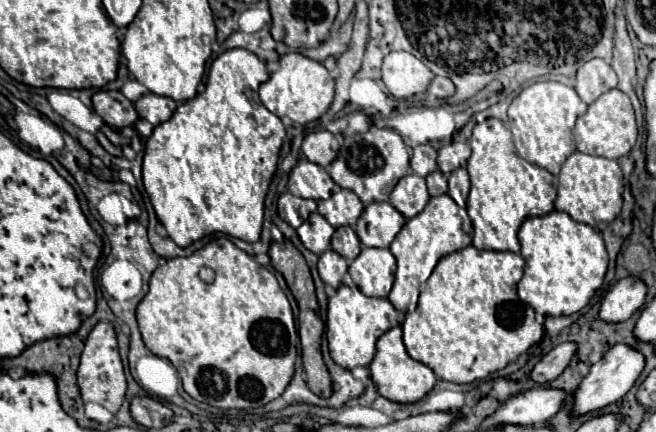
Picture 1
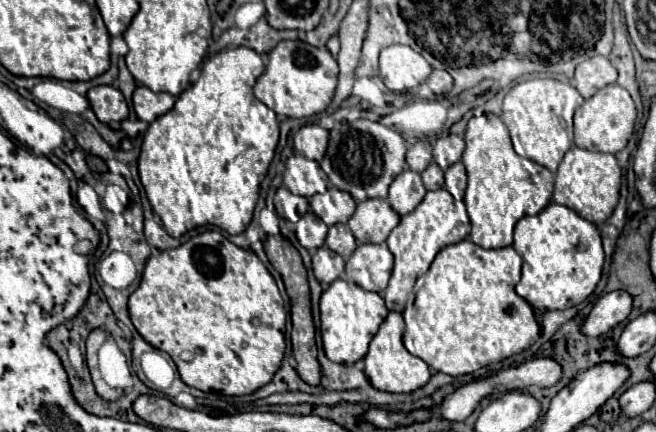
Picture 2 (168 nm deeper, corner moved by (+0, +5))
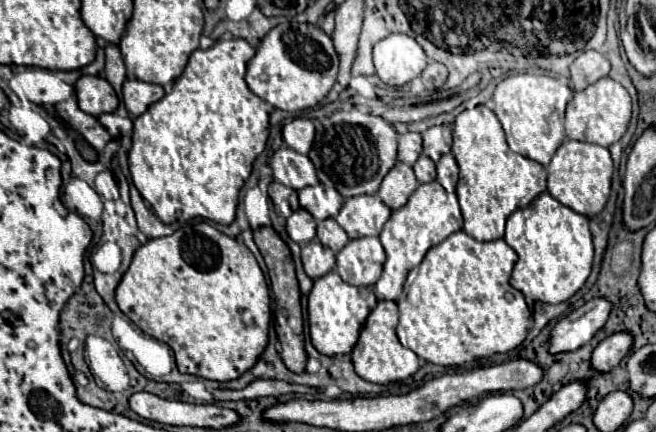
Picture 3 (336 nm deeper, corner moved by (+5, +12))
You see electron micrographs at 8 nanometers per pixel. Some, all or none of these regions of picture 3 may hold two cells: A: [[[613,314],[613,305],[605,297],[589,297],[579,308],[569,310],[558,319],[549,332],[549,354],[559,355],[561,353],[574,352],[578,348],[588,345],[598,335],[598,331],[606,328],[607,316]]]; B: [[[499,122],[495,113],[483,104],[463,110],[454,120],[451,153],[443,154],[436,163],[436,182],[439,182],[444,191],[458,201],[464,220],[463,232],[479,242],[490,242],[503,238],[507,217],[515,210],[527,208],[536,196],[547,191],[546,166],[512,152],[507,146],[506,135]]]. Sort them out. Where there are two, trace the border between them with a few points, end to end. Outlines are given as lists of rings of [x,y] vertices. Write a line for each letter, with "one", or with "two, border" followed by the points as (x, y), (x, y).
A: one
B: two, border (451, 152), (458, 168), (454, 196)

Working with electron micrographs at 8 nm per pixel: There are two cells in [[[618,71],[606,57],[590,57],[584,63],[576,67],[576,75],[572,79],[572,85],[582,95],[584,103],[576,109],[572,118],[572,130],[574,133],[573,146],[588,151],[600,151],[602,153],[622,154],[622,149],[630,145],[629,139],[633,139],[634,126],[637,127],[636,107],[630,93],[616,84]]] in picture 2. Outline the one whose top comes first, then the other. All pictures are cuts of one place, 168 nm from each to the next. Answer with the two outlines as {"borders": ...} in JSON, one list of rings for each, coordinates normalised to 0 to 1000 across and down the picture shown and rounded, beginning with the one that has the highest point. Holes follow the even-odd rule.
{"borders":[[[[912,127],[880,150],[872,197],[893,231],[919,201],[939,194],[939,178],[942,178],[942,164],[936,150],[924,132]]],[[[941,194],[909,211],[899,229],[890,231],[886,248],[878,252],[872,273],[872,301],[875,308],[873,338],[896,350],[915,350],[918,354],[948,356],[948,345],[960,336],[959,322],[965,322],[966,292],[971,294],[970,248],[960,215]]]]}

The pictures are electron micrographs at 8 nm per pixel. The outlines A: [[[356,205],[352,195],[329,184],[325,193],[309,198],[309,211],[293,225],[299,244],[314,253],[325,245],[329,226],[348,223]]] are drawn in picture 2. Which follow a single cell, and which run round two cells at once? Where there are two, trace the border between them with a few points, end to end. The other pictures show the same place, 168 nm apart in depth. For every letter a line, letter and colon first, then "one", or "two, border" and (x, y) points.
A: two, border (309, 210), (317, 214), (329, 225)

